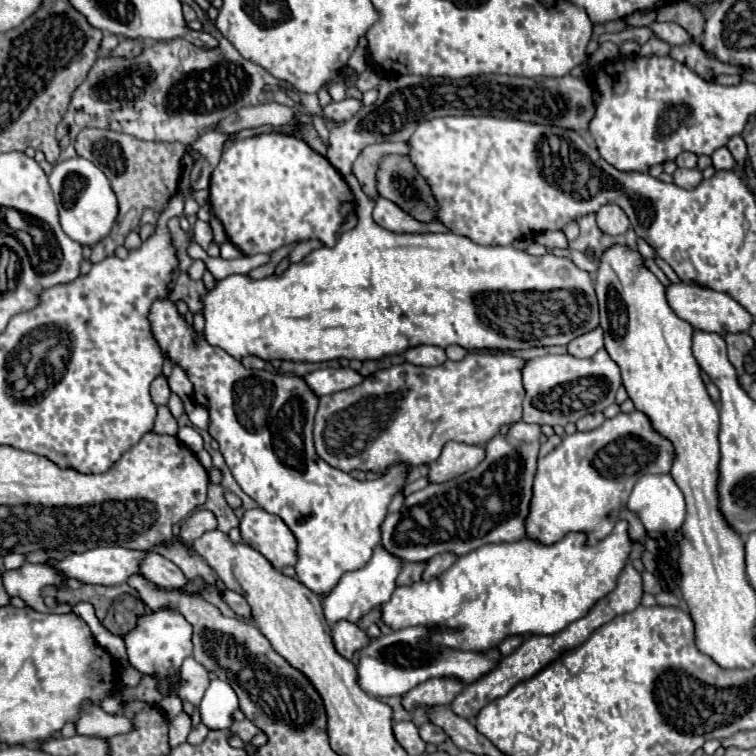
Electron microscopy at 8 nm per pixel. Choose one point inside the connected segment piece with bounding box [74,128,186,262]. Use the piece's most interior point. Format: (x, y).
(141, 173)

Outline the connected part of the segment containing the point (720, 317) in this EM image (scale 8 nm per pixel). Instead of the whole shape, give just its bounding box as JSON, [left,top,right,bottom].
[666,282,752,336]

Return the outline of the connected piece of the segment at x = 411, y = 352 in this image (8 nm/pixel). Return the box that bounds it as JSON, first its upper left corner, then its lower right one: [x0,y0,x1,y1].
[404,344,446,366]

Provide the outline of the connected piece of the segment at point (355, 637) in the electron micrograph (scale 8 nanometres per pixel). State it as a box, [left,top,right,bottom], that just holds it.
[330,620,370,660]

